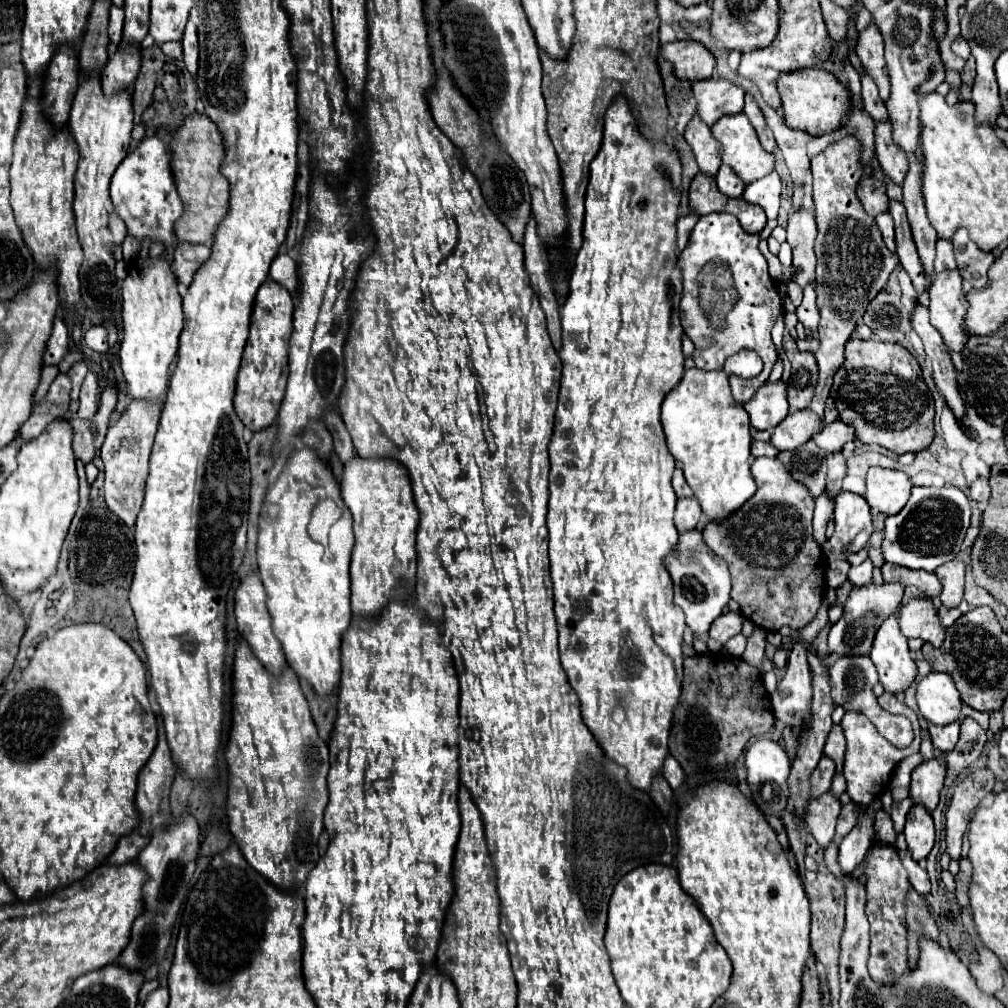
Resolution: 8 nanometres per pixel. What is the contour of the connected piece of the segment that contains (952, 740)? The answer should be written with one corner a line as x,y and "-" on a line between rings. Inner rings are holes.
952,722
952,724
946,724
946,726
936,726
936,724
930,724
928,726
928,732
932,736
932,744
934,748
942,750
942,752
950,752
956,742
958,742
958,722

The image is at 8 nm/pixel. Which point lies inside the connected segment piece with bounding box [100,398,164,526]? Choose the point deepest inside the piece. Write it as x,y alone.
125,453

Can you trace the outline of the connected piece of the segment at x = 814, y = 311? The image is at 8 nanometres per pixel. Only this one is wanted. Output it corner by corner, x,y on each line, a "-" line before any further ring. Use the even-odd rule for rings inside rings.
808,284
804,288
804,300
796,308
796,314
798,314
798,320
802,322
802,326
806,330
812,330
814,332
818,328
820,314
818,314
818,308
816,308
816,292
814,292
814,286
812,284

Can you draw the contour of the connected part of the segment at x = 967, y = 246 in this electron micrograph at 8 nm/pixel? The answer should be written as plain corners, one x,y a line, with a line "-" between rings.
962,228
952,238
954,254
958,262
958,272
964,280
968,280
976,290
984,288
988,282
988,268
994,262
992,254
982,252
968,236
968,232

